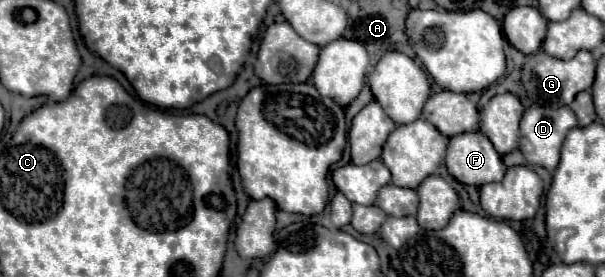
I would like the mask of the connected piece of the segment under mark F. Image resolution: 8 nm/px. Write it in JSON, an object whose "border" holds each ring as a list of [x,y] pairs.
{"border":[[[479,130],[451,138],[445,166],[455,180],[471,186],[499,182],[507,170],[489,138]]]}

